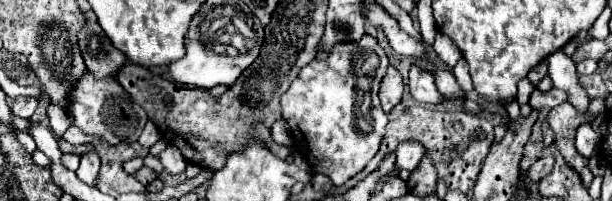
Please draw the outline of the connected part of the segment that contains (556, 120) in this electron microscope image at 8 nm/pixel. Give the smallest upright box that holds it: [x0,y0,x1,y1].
[548,105,594,185]

